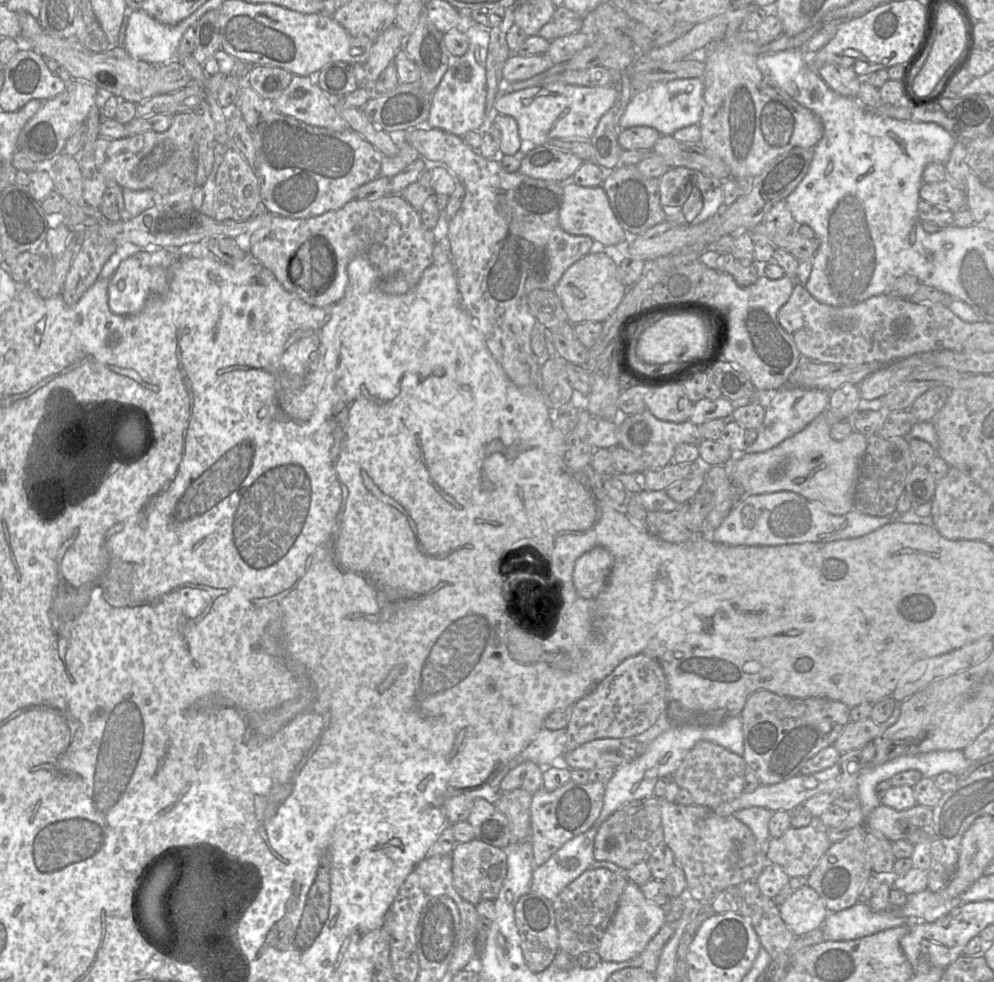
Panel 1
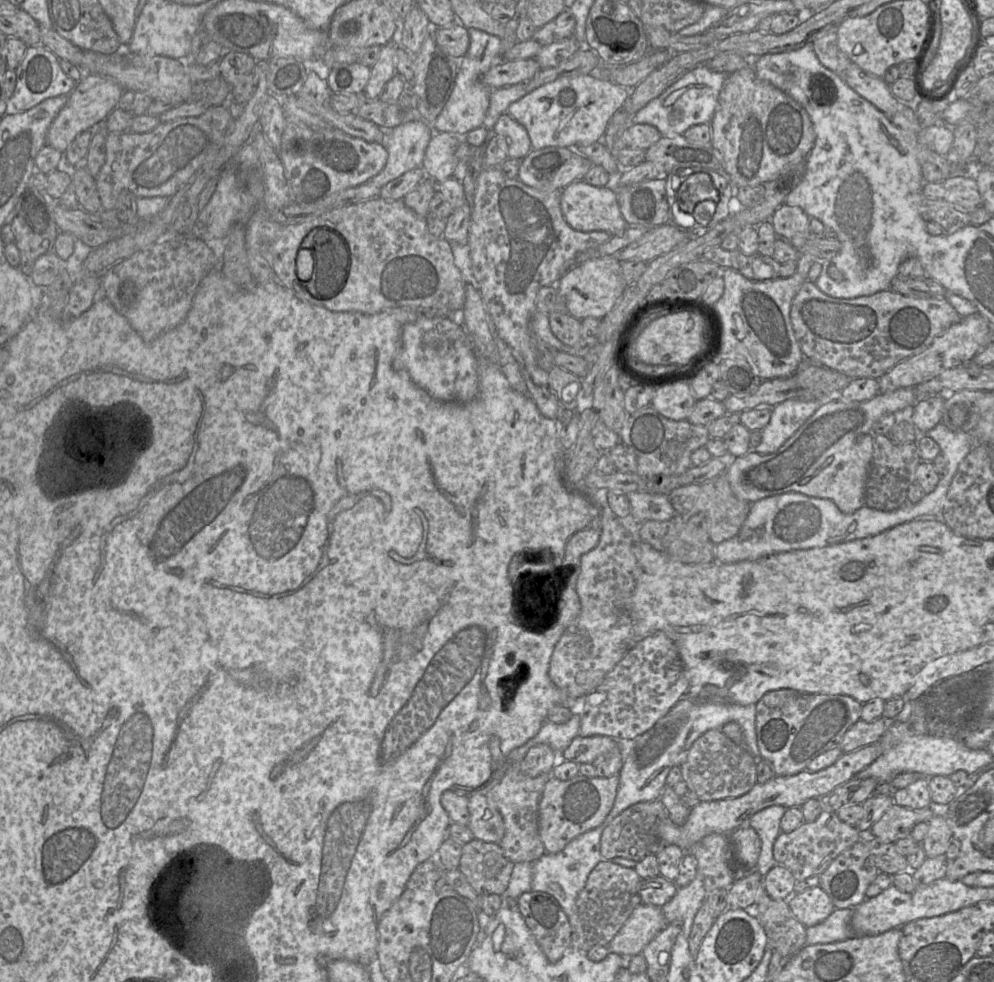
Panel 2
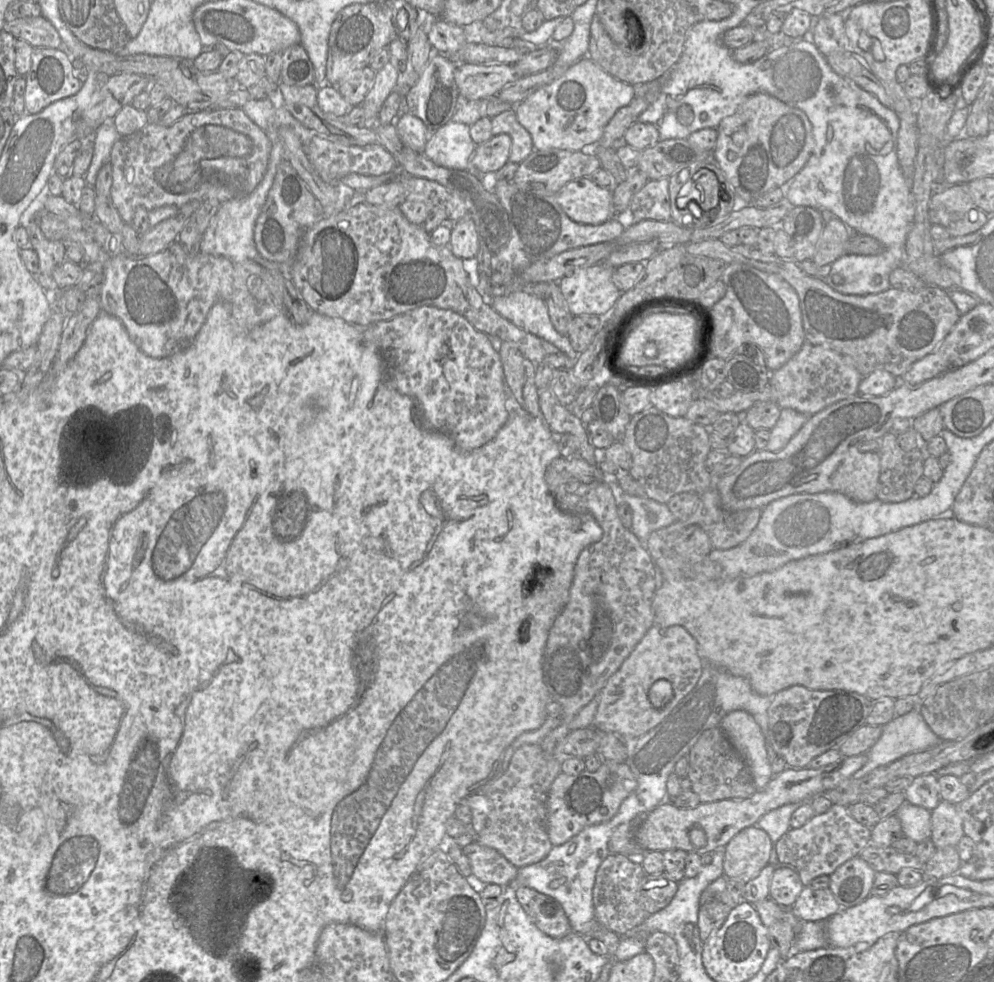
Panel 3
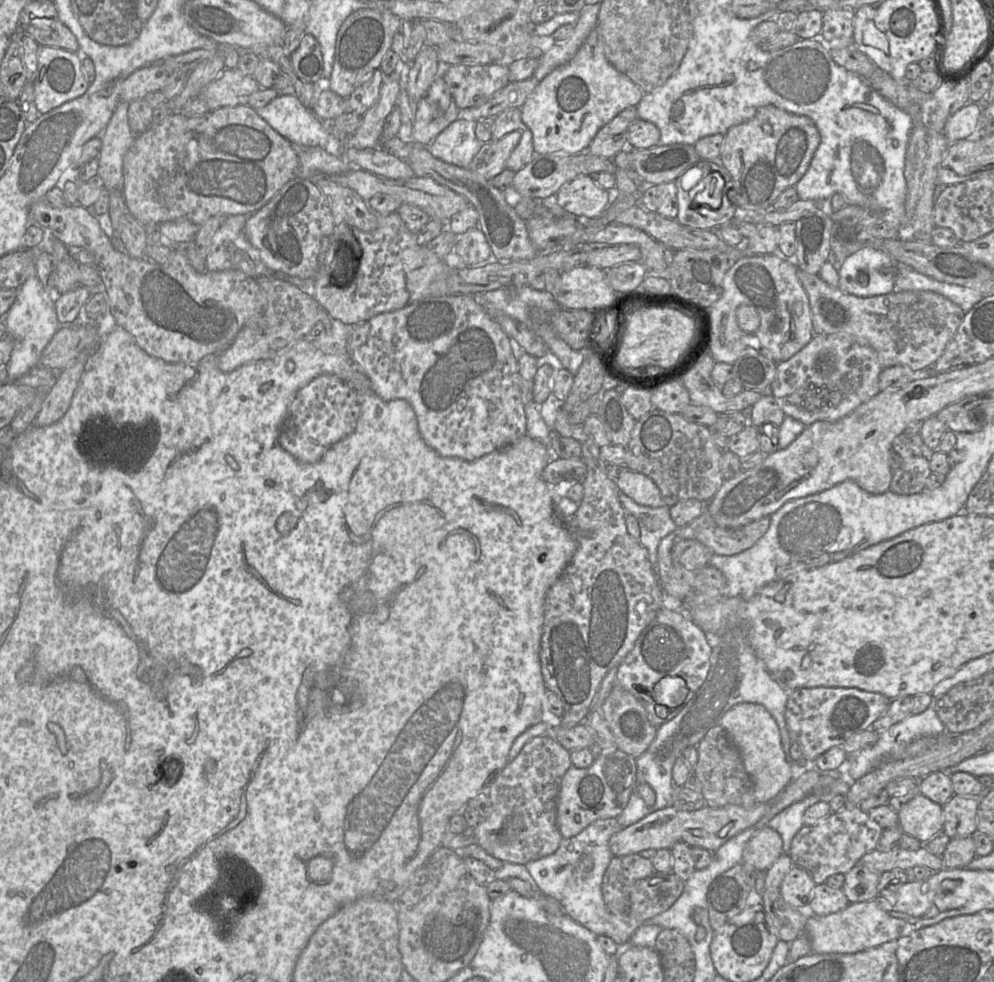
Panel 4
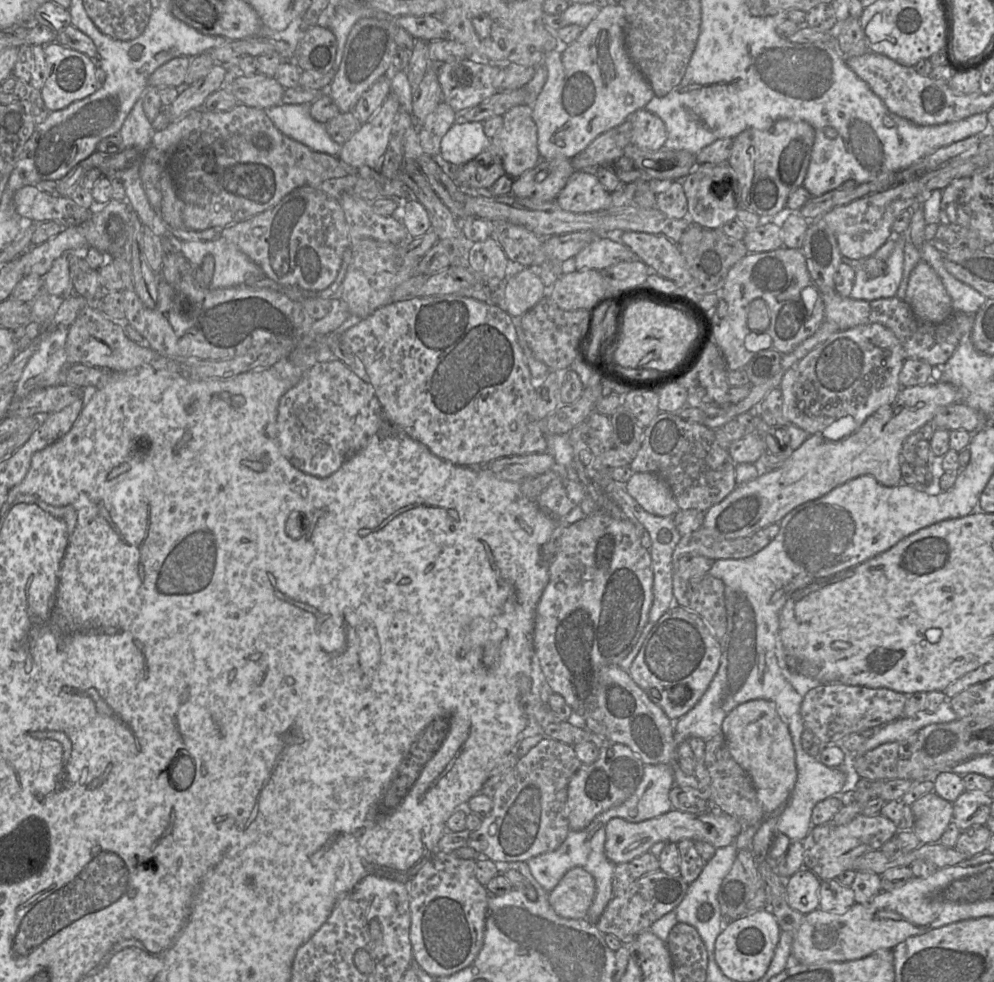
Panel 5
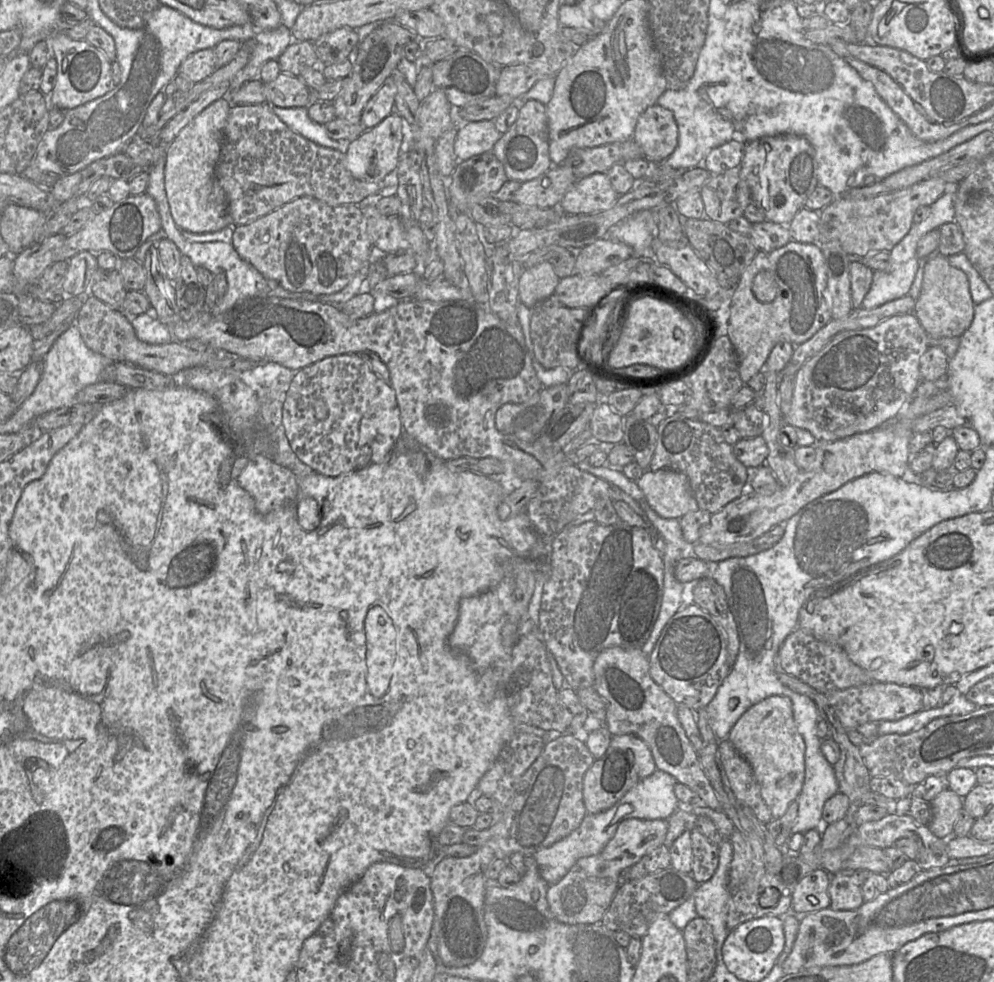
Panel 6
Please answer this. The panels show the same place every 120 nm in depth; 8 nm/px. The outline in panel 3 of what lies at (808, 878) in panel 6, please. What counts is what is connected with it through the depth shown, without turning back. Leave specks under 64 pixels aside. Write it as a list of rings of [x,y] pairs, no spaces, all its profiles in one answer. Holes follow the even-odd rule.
[[[779,865],[772,875],[769,898],[783,907],[791,908],[804,887],[796,870]]]

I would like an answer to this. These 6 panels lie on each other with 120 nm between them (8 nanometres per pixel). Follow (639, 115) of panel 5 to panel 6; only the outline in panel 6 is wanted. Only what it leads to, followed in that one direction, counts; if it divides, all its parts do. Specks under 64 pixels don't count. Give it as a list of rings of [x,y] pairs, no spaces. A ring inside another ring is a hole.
[[[655,104],[639,116],[633,140],[644,151],[646,160],[660,164],[676,149],[678,135],[678,126],[673,113]]]

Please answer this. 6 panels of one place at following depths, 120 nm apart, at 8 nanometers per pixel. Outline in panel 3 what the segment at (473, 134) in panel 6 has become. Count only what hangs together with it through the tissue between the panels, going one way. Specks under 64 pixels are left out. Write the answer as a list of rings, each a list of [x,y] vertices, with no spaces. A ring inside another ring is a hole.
[[[450,121],[430,133],[423,154],[438,166],[469,170],[477,146],[471,139],[470,127]]]

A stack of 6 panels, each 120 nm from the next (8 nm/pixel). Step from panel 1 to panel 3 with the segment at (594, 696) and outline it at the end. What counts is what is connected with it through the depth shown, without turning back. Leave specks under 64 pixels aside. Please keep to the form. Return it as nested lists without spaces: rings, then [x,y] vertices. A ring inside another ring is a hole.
[[[653,624],[599,692],[599,705],[592,727],[612,732],[623,739],[626,746],[632,746],[635,740],[663,721],[689,694],[702,675],[704,663],[697,641],[684,627]],[[661,679],[672,684],[673,696],[663,707],[655,708],[648,698],[648,692],[653,683]]]

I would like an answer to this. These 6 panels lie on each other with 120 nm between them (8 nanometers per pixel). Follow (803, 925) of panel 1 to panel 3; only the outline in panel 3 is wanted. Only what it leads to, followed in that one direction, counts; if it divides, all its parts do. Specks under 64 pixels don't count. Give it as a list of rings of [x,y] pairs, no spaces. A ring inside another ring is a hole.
[[[805,886],[791,909],[801,921],[826,921],[841,909],[841,905],[829,887]]]

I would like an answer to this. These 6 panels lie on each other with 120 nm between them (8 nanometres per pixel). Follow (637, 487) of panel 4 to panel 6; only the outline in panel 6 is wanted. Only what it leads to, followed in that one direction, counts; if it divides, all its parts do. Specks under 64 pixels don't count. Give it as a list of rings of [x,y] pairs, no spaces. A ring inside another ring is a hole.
[[[669,469],[646,470],[636,482],[643,491],[650,507],[663,518],[680,519],[686,513],[699,509],[689,479],[681,472]]]

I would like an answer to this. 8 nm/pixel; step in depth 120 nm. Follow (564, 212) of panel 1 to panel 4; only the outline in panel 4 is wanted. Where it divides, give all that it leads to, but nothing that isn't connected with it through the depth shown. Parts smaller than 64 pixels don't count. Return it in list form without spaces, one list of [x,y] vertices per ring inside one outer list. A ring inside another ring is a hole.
[[[578,176],[556,194],[556,203],[577,219],[599,217],[611,203],[612,194],[600,187],[591,176]]]

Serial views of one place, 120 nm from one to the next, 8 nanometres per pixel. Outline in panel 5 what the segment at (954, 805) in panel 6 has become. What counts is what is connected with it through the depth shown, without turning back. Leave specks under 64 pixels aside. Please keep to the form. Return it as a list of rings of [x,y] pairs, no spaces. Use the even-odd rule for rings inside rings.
[[[932,791],[913,802],[910,807],[914,815],[912,831],[921,844],[939,843],[953,820],[953,803]]]

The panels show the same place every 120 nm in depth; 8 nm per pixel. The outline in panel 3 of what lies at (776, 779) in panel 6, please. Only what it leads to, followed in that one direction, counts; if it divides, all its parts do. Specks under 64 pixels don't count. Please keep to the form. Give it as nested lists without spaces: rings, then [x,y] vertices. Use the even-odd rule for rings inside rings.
[[[734,710],[721,719],[719,727],[741,755],[756,790],[763,789],[774,775],[767,755],[766,737],[753,716],[745,710]]]

